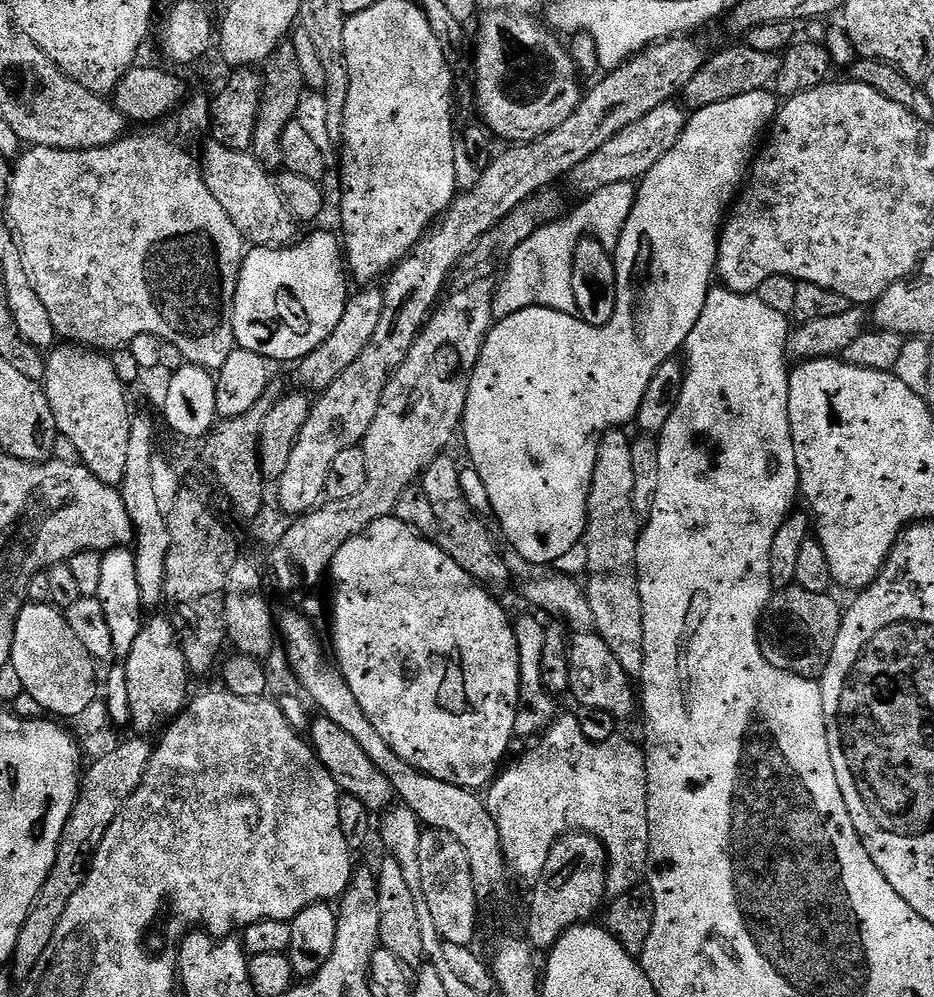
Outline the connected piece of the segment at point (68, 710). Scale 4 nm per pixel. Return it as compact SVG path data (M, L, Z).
M29 602L18 614L10 668L11 671L16 671L15 679L22 685L24 692L30 694L30 698L34 698L34 702L38 702L38 706L42 706L49 717L72 716L72 718L78 718L90 702L98 699L98 692L96 692L97 661L92 659L86 646L82 646L82 642L78 642L74 630L70 630L67 615L50 603Z

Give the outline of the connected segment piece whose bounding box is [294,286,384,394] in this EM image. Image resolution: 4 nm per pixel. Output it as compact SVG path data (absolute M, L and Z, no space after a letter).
M366 286L356 291L349 295L345 313L342 314L342 320L338 326L334 327L334 332L309 356L295 365L294 369L296 369L296 376L300 379L301 386L313 388L313 393L319 394L327 390L330 382L334 382L334 378L338 378L338 374L345 372L349 368L350 362L357 360L358 354L362 354L362 350L366 350L366 345L370 343L374 329L378 326L378 318L382 314L384 305L383 291L376 286Z

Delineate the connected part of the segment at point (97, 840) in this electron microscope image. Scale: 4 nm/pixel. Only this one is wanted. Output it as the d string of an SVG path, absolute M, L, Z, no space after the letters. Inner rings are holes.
M144 738L131 739L125 739L111 755L91 761L83 773L76 805L62 830L62 842L58 842L54 866L18 934L18 946L10 961L11 975L17 981L28 979L50 942L54 942L54 930L58 930L58 922L62 914L66 914L70 898L74 898L74 894L78 894L78 886L86 882L88 867L92 864L96 848L102 846L102 838L106 838L106 830L110 830L110 822L118 818L146 774L153 745Z

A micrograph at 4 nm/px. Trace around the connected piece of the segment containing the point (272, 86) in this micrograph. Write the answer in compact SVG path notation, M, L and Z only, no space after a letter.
M282 43L278 46L278 50L274 50L274 54L270 54L270 58L262 66L262 79L264 82L262 86L262 102L258 106L258 118L254 126L254 138L252 139L250 151L259 164L263 164L269 170L276 170L284 163L284 151L280 145L282 142L282 132L286 130L286 126L290 126L295 121L298 106L306 95L304 79L302 78L302 65L298 62L298 54L292 43Z

